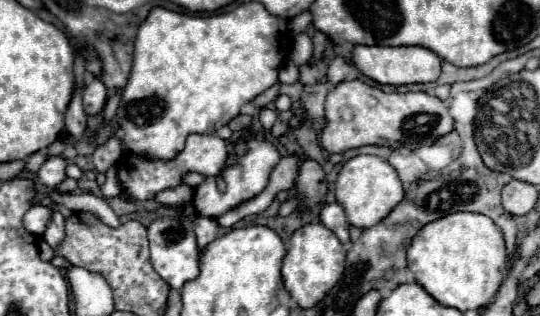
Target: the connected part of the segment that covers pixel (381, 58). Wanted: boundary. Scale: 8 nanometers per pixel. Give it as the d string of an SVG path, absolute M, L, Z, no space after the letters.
M354 46L352 62L356 68L378 84L424 84L434 82L440 76L442 60L428 48L422 46Z

